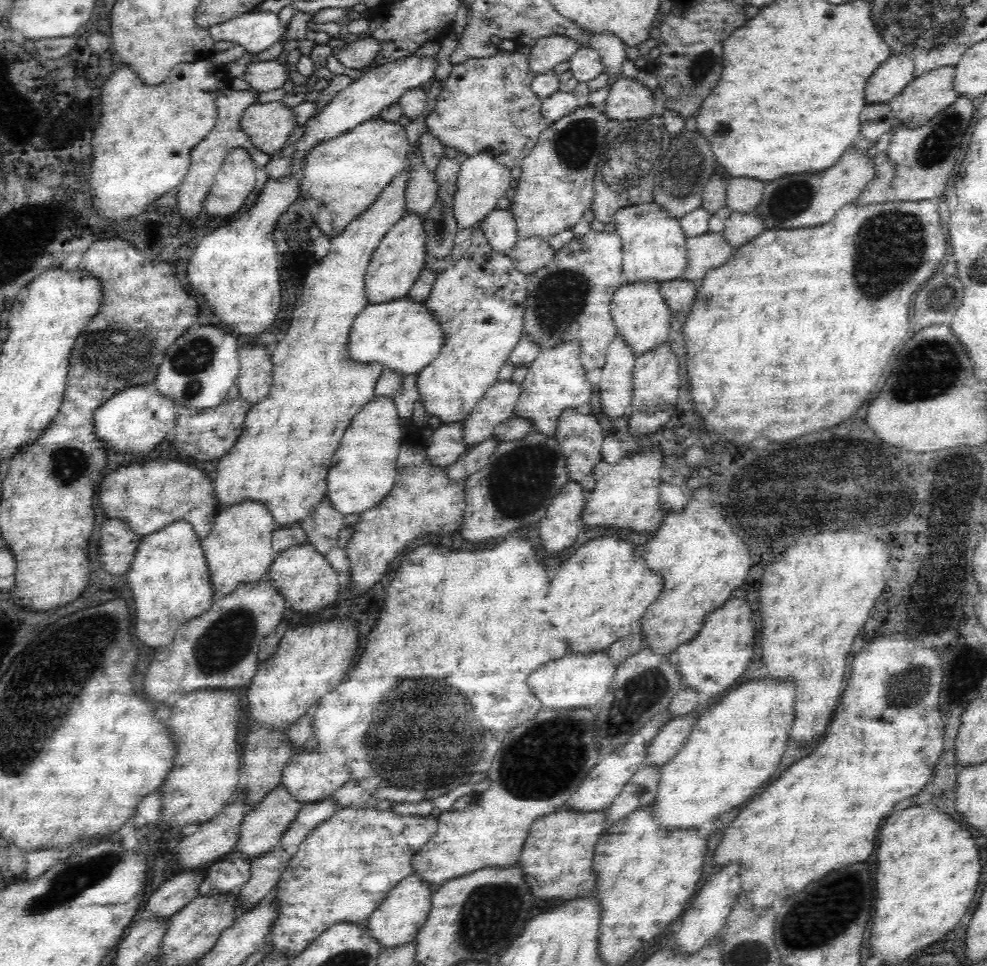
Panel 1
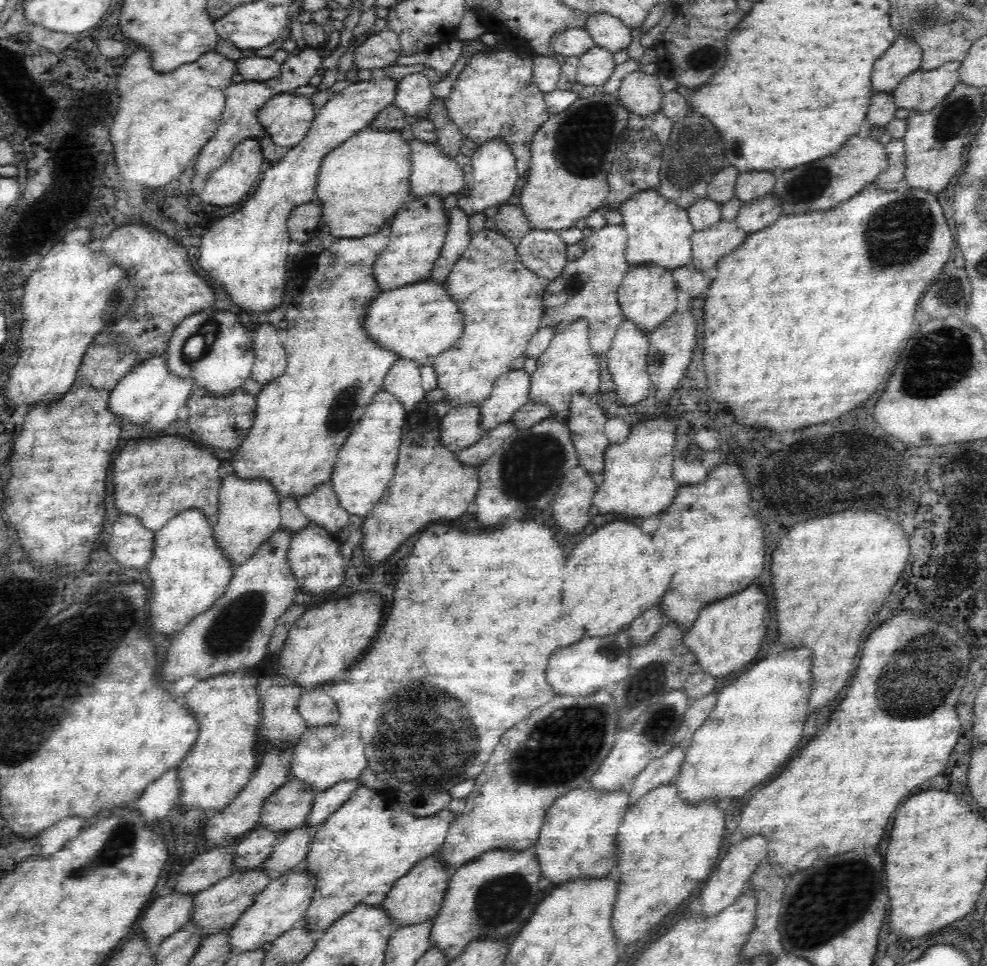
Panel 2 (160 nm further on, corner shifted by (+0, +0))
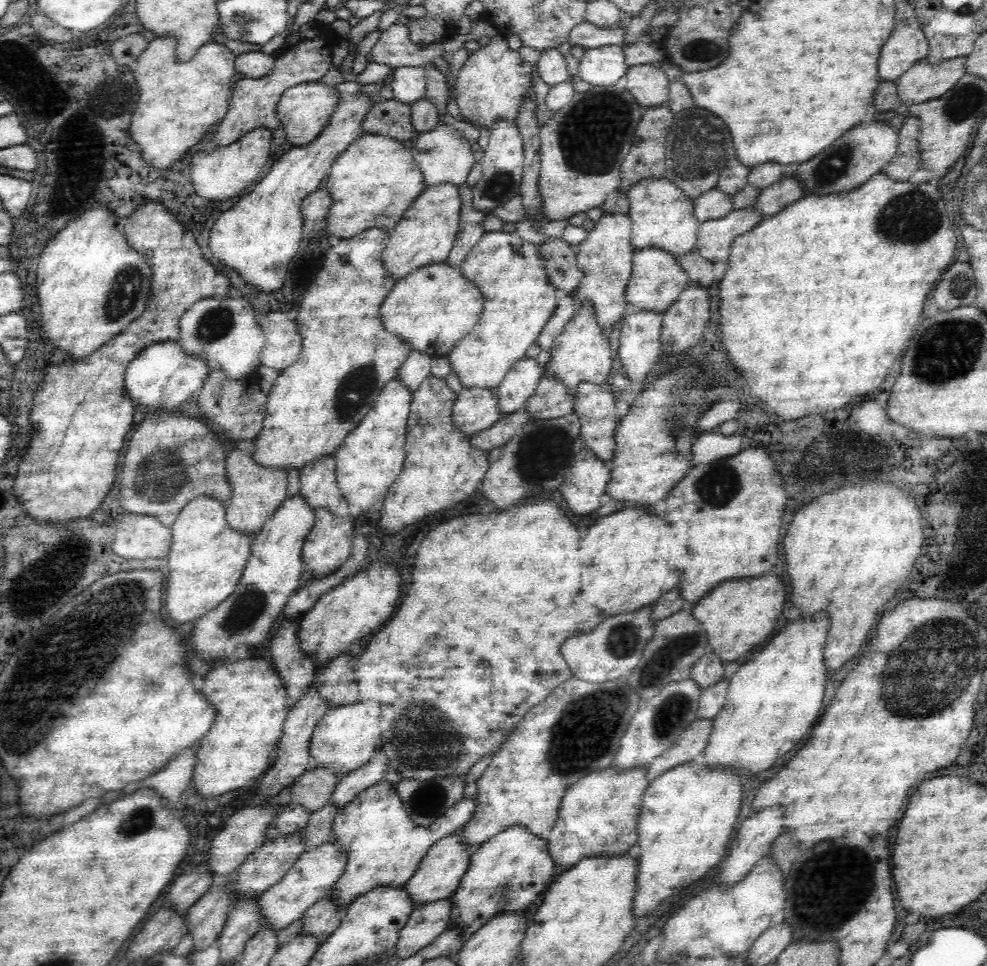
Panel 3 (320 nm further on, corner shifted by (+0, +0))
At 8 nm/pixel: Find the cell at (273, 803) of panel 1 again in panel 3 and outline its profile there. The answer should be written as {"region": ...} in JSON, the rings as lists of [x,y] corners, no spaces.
{"region":[[[316,768],[306,771],[295,780],[289,790],[292,802],[305,806],[310,812],[316,812],[331,802],[331,796],[343,775],[335,774],[329,768]]]}

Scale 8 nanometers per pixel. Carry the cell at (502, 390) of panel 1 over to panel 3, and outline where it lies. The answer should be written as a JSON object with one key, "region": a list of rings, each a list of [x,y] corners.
{"region":[[[525,357],[518,360],[498,385],[499,412],[504,416],[511,415],[518,408],[524,407],[536,392],[543,374],[544,368],[536,359]]]}

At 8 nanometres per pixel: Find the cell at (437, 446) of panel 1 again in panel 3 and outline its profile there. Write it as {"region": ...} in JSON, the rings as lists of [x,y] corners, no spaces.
{"region":[[[463,388],[454,401],[452,420],[455,427],[471,436],[496,424],[496,421],[504,416],[499,412],[497,392],[497,388]]]}

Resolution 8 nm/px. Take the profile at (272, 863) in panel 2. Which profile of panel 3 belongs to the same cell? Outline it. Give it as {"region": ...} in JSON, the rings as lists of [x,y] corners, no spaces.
{"region":[[[330,802],[310,815],[310,820],[303,829],[306,850],[308,847],[317,847],[331,840],[330,835],[333,829],[331,826],[340,809],[339,806],[335,806],[333,802]]]}

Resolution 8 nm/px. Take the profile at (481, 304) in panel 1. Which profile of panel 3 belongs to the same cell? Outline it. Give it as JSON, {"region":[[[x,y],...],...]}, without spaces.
{"region":[[[516,231],[484,233],[460,267],[463,276],[471,280],[483,295],[483,311],[472,330],[454,345],[448,358],[463,388],[498,388],[510,368],[526,357],[526,352],[537,342],[548,319],[554,314],[558,306],[554,293],[557,288],[548,278],[539,245],[526,241]]]}

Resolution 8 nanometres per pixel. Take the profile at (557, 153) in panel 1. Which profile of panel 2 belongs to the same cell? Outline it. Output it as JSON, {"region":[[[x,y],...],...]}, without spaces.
{"region":[[[604,86],[595,91],[588,98],[578,98],[566,111],[552,115],[534,134],[531,163],[518,190],[520,207],[531,229],[561,231],[575,227],[578,220],[599,210],[611,191],[607,174],[615,160],[619,134],[631,114],[616,94],[604,92]]]}

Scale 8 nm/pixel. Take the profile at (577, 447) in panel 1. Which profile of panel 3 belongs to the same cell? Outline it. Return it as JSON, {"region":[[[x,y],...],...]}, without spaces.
{"region":[[[580,382],[575,394],[575,413],[581,422],[584,448],[589,448],[599,460],[612,462],[615,453],[615,430],[618,422],[616,398],[607,383]]]}

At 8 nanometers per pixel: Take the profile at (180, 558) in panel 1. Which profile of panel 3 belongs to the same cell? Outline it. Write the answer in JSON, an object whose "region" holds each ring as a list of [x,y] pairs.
{"region":[[[197,496],[178,513],[171,526],[170,574],[164,608],[174,622],[190,622],[204,616],[234,594],[240,584],[255,534],[241,534],[227,526],[226,506],[213,496]]]}

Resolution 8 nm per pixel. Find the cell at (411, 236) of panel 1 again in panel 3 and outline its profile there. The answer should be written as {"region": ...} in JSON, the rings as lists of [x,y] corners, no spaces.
{"region":[[[450,182],[427,187],[406,209],[398,226],[391,229],[389,241],[382,253],[383,266],[394,279],[426,264],[447,260],[460,227],[461,196],[459,187]]]}

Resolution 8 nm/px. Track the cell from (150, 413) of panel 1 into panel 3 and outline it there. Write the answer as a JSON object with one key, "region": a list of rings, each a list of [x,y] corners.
{"region":[[[164,340],[146,346],[127,366],[125,382],[126,395],[142,406],[150,406],[156,410],[176,410],[190,394],[196,394],[208,380],[211,368],[205,360],[193,358],[189,352],[179,345],[178,341]]]}

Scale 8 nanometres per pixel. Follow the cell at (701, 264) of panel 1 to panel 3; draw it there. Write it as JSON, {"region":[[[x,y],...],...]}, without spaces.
{"region":[[[748,207],[733,210],[719,220],[700,223],[696,251],[709,262],[726,261],[730,256],[731,244],[744,232],[752,230],[764,219],[758,208]]]}

